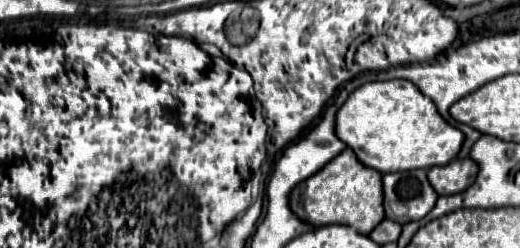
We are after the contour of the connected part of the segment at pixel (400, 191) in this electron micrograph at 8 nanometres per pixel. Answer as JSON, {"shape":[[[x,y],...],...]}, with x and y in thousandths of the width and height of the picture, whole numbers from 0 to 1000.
{"shape":[[[819,685],[735,702],[735,790],[742,879],[765,903],[785,903],[815,879],[835,839],[842,798],[819,734]]]}

